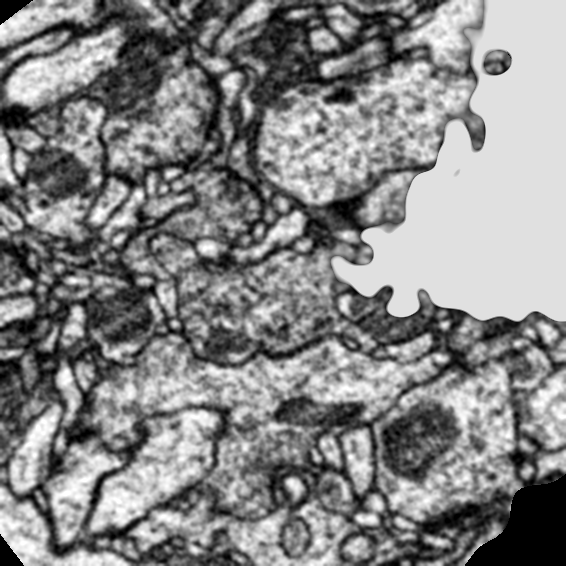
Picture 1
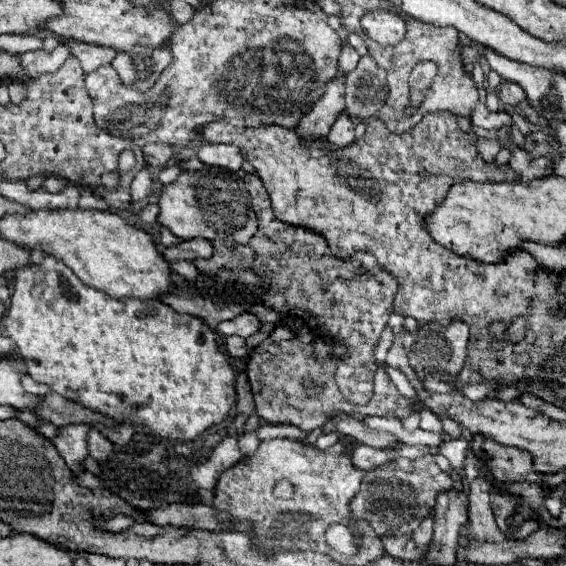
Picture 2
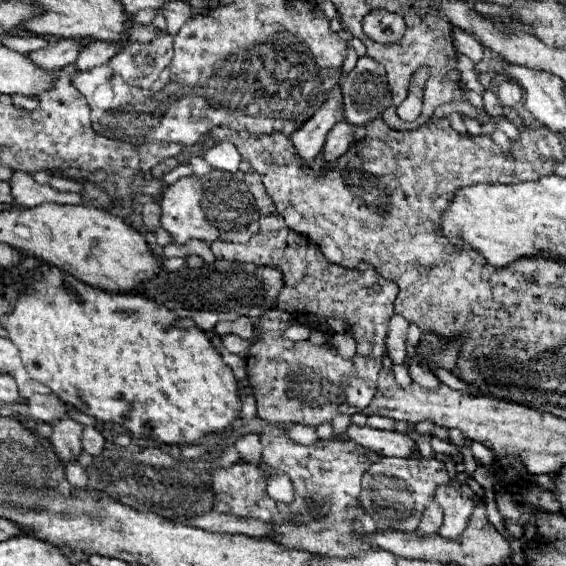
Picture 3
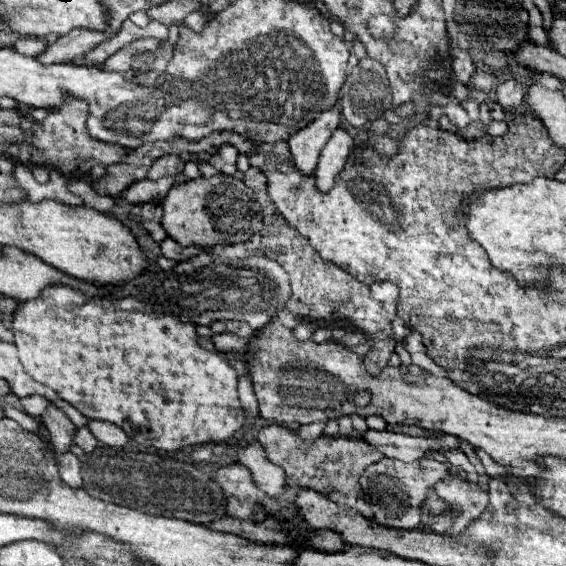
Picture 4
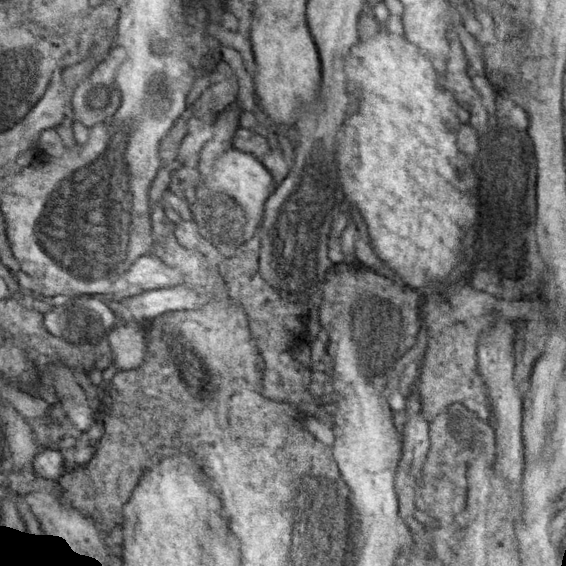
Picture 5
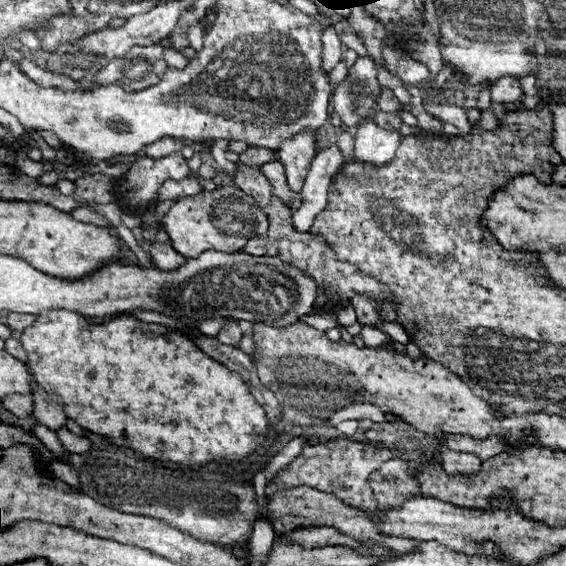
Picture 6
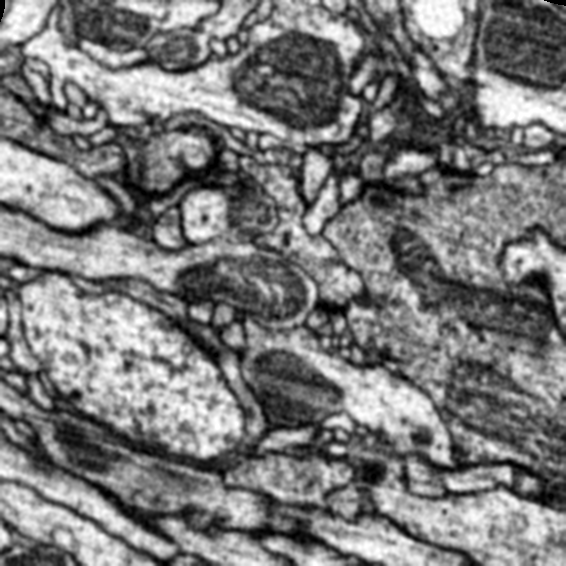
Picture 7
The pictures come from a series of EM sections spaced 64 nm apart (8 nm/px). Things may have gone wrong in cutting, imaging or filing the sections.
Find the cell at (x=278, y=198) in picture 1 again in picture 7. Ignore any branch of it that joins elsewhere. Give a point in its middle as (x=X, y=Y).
(x=224, y=315)

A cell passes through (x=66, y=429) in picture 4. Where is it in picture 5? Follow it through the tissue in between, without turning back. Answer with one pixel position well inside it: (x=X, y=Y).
(x=459, y=85)

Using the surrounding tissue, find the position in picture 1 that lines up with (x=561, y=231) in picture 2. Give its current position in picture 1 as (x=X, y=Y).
(x=93, y=492)

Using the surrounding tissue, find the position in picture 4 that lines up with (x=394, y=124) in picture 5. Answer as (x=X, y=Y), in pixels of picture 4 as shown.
(x=103, y=357)

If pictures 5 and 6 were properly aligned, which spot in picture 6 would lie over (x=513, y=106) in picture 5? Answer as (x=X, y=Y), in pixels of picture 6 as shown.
(x=66, y=477)

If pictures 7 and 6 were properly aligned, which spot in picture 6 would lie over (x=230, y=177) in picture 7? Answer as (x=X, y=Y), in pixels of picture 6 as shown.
(x=211, y=189)

